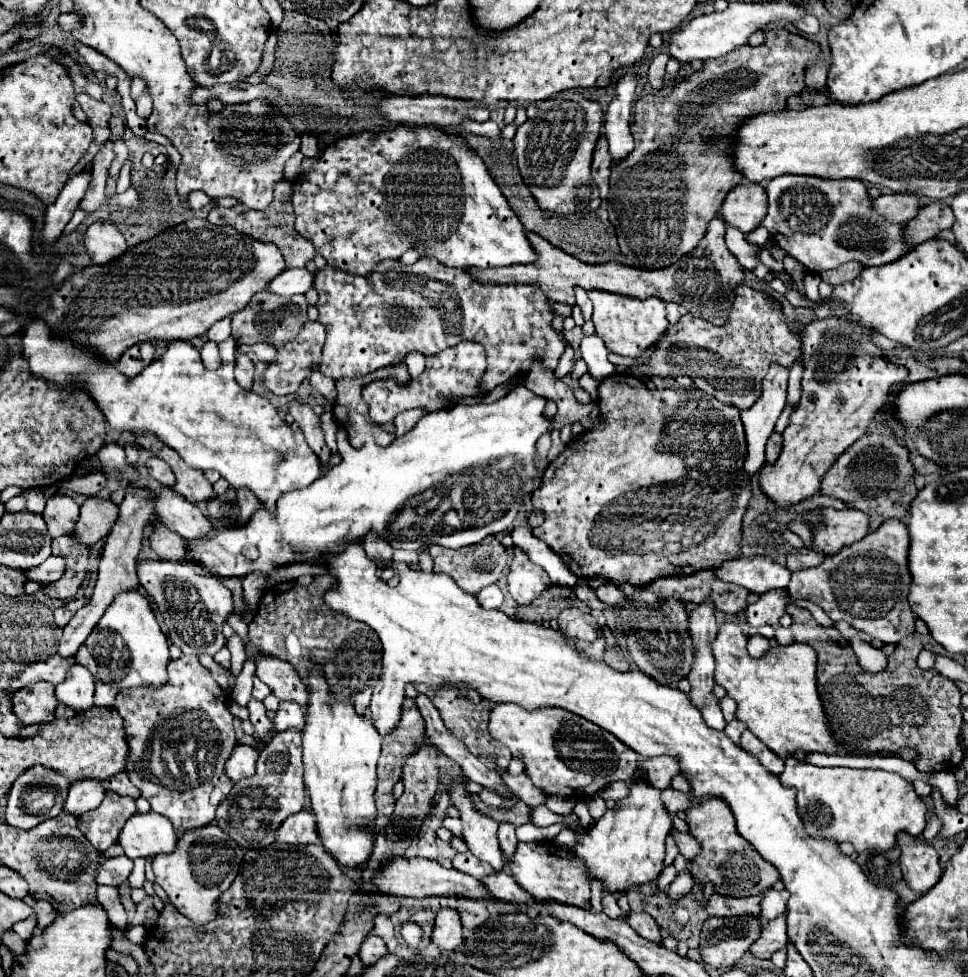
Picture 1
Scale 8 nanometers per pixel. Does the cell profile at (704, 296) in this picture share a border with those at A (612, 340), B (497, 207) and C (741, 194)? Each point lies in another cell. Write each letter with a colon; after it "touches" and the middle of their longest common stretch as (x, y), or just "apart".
A: touches (627, 295)
B: touches (513, 263)
C: touches (723, 219)

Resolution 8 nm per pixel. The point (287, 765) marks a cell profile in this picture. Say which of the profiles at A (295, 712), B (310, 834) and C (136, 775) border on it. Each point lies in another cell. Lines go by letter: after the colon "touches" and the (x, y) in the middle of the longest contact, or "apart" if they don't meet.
A: touches (288, 728)
B: touches (282, 822)
C: touches (222, 801)

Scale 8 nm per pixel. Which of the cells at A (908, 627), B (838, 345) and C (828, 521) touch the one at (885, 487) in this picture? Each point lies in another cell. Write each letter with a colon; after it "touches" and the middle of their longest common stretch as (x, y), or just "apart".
A: touches (887, 519)
B: touches (842, 453)
C: touches (864, 513)

